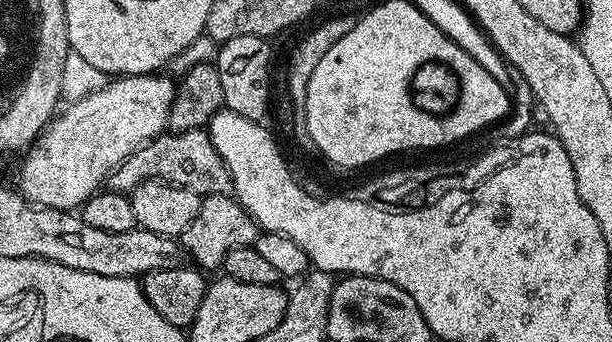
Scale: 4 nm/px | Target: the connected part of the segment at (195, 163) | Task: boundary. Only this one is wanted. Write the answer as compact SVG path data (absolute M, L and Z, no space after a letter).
M197 128L187 132L165 131L155 140L150 140L138 148L123 162L115 172L108 177L108 188L111 192L125 192L127 194L139 188L146 180L163 180L169 184L179 184L181 188L192 190L200 198L203 196L215 196L216 194L230 194L234 191L234 182L230 177L230 171L226 163L220 158L216 146L212 146L212 138L206 128Z

